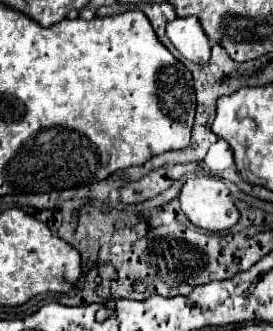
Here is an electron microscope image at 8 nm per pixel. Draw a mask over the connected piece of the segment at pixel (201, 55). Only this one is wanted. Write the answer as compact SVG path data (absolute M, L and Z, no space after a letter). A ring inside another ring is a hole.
M196 17L174 19L166 25L166 37L190 61L206 63L210 59L210 41Z

